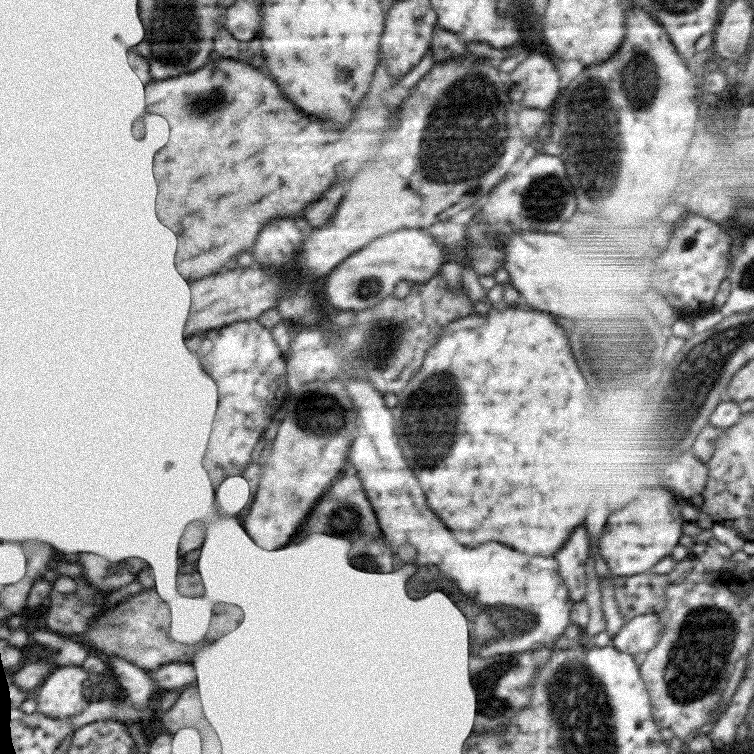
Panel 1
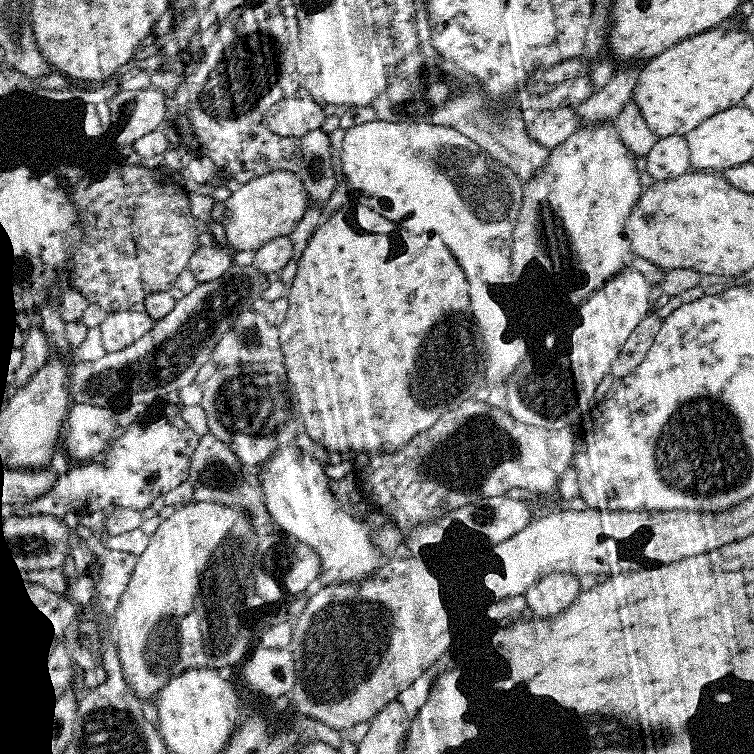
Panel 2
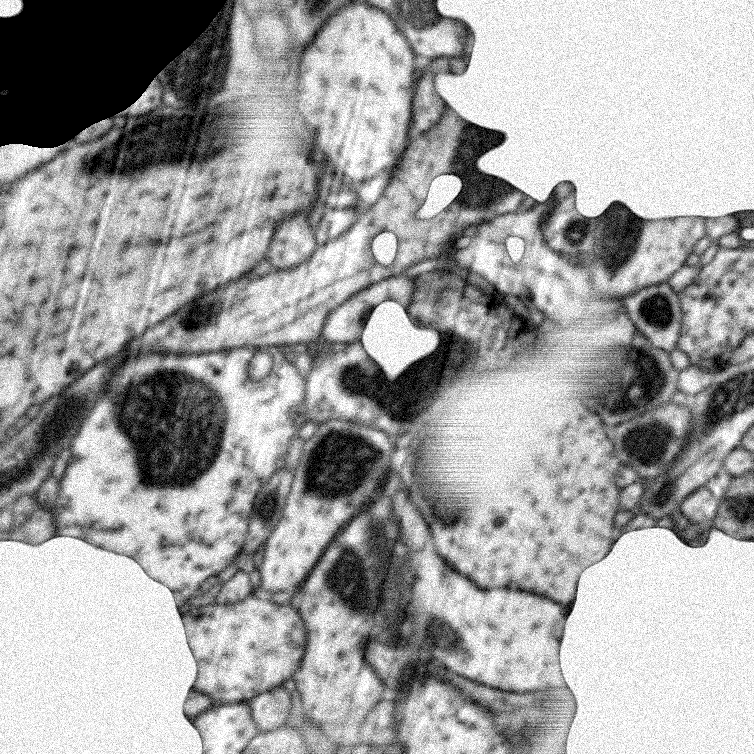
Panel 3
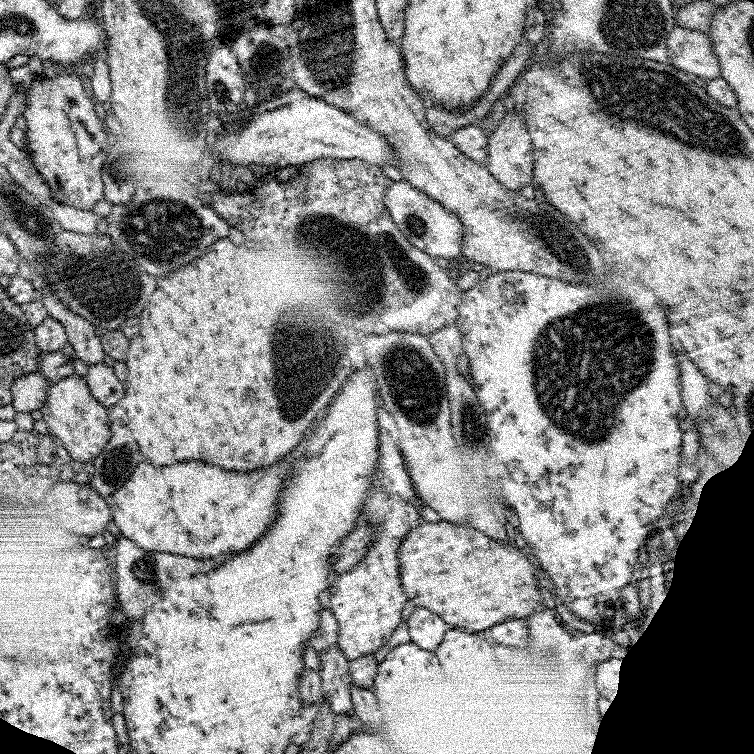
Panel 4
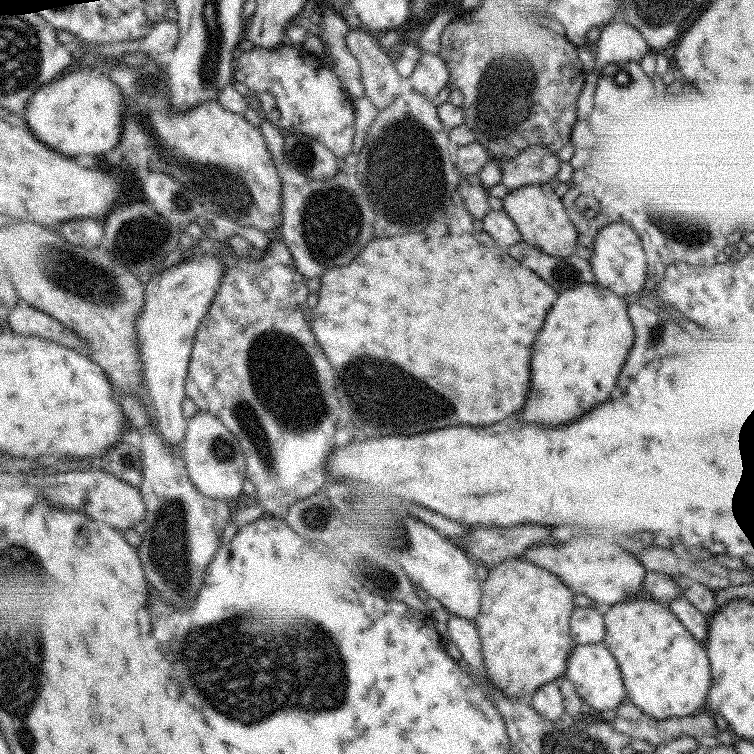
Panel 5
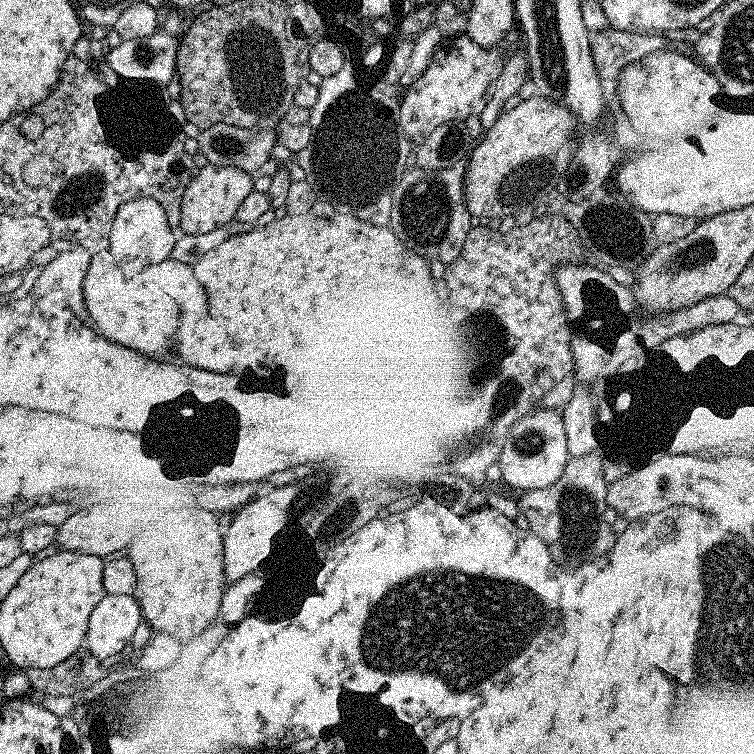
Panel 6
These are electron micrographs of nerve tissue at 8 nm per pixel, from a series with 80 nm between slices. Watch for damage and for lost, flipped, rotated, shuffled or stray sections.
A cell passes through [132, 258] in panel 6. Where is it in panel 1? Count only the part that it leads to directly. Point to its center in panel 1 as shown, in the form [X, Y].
[641, 633]

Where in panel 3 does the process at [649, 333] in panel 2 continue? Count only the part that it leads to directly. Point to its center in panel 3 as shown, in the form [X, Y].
[268, 503]

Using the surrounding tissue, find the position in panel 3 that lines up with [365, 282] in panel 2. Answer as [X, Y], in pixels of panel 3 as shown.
[542, 523]

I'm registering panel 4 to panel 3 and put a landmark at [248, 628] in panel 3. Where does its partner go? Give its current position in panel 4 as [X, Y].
[465, 553]

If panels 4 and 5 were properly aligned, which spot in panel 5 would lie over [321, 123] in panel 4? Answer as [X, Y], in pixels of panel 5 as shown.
[171, 313]

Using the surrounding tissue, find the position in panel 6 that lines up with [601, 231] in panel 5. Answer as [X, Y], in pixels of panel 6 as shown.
[153, 208]

